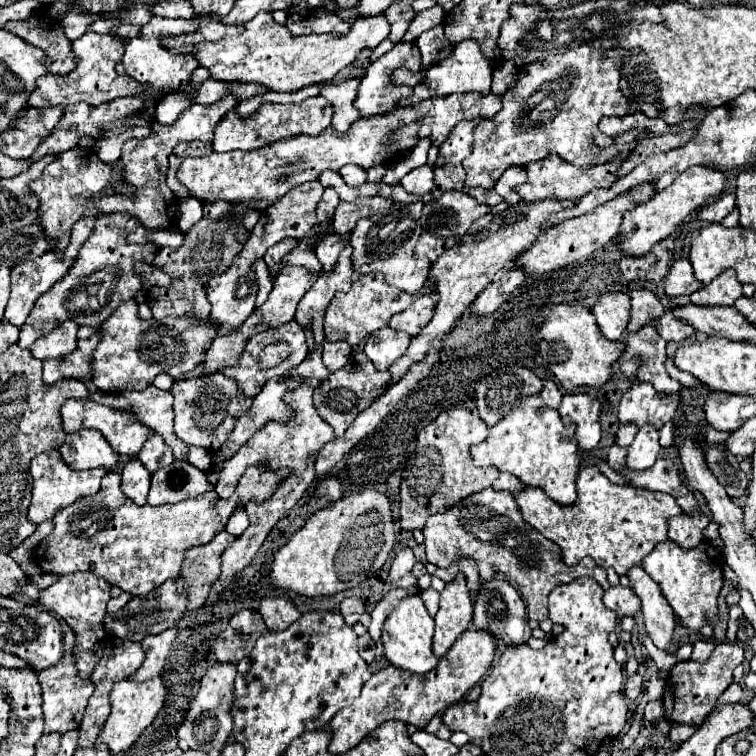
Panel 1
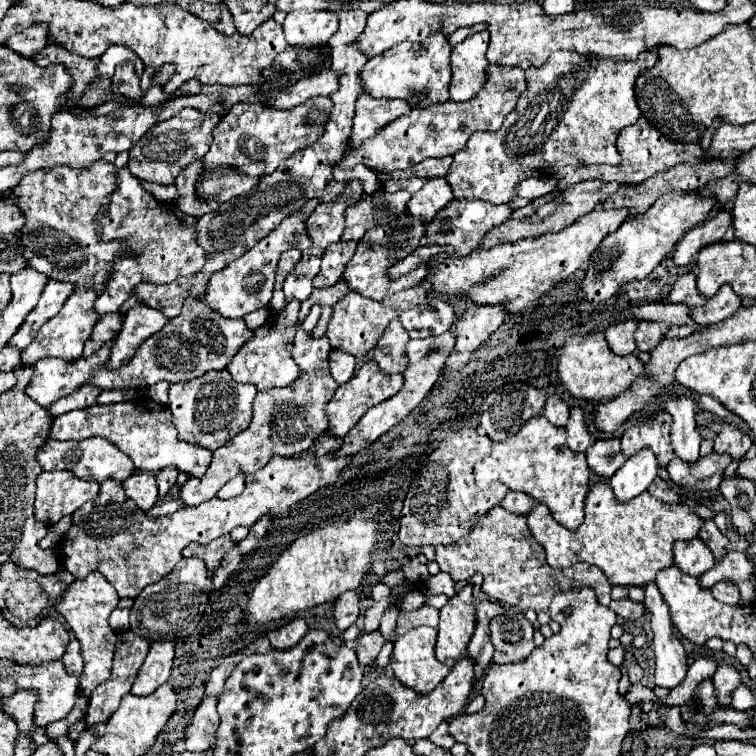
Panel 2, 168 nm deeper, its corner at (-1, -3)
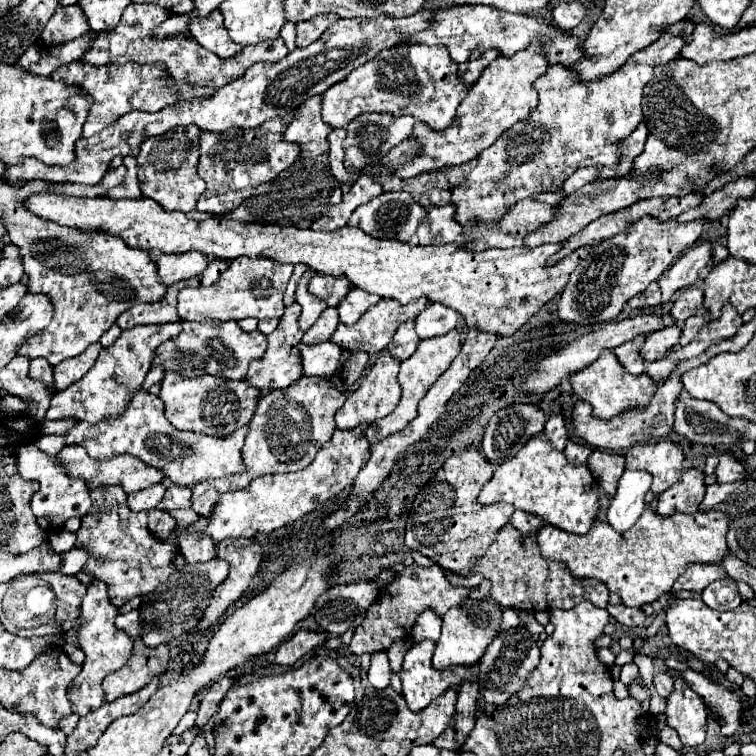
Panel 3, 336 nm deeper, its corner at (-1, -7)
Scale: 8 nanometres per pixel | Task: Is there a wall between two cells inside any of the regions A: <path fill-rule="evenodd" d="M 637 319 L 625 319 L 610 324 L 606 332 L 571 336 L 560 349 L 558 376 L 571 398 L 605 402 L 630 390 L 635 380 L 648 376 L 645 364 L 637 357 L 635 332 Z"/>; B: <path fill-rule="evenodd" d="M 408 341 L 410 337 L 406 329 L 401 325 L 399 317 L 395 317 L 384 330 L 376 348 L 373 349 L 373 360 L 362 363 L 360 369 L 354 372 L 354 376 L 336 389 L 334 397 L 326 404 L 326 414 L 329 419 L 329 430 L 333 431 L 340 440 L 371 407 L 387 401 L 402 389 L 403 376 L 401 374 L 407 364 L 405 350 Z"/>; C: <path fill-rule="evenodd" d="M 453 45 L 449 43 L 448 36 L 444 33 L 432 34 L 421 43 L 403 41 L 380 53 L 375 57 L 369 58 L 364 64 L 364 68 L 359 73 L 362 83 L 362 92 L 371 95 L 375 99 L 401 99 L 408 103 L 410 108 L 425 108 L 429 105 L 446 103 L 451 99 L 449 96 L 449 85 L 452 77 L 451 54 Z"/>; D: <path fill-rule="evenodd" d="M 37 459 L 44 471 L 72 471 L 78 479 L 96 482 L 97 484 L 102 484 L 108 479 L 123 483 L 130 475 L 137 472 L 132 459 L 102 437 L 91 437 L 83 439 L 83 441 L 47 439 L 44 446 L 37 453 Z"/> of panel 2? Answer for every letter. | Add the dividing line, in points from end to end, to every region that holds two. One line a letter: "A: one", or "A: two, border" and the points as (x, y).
A: two, border (604, 332), (605, 341), (613, 352), (620, 355), (636, 354)
B: two, border (372, 360), (383, 372), (401, 373)
C: one
D: one

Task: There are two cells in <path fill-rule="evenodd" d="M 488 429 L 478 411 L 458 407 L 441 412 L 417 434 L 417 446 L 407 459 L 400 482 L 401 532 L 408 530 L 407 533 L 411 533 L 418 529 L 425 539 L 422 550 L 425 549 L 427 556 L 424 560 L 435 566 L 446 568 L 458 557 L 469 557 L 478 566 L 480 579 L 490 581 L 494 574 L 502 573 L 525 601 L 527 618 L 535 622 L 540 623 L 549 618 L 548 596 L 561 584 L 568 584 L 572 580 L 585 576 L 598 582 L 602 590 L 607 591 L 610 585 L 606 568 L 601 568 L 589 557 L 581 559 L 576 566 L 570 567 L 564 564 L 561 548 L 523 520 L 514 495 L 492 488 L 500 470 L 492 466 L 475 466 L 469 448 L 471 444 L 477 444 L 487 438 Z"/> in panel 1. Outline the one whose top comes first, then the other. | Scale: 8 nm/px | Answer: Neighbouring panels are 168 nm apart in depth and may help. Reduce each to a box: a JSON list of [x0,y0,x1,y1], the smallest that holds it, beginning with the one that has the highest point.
[[400,408,500,533],[420,487,610,623]]

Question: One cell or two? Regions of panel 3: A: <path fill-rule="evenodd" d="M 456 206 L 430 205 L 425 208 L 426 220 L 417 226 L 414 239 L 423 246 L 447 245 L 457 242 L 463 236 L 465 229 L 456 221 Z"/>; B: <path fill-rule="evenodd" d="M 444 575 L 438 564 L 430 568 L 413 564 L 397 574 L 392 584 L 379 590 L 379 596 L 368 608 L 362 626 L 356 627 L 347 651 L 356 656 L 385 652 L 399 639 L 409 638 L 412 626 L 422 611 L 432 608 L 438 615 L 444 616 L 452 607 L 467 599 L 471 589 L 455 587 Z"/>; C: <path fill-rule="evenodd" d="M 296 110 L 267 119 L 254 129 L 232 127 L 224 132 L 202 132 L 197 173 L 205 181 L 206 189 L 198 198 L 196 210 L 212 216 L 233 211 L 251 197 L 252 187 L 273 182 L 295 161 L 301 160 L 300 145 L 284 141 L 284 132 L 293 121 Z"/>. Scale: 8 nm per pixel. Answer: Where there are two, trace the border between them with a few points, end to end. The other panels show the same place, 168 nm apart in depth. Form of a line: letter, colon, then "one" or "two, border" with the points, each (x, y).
A: one
B: one
C: one

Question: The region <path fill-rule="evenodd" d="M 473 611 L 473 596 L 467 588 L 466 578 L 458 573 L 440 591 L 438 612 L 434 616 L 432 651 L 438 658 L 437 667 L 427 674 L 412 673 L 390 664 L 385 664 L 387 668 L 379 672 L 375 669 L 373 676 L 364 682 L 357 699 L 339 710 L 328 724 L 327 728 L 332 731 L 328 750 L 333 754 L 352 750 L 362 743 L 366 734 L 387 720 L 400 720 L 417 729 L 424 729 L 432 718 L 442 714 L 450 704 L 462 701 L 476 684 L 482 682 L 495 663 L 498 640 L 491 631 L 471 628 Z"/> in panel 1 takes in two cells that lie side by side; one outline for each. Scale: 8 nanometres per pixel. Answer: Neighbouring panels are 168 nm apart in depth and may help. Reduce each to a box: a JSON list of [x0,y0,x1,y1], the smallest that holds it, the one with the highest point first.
[[432,573,473,658],[327,628,497,754]]

